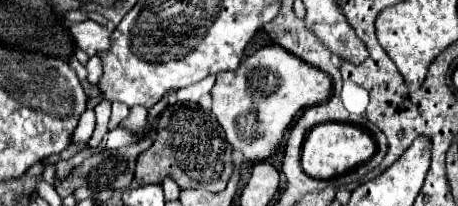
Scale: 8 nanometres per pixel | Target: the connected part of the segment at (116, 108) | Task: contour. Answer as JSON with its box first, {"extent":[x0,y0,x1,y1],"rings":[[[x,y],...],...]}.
{"extent":[110,101,130,127],"rings":[[[114,101],[112,103],[112,117],[110,117],[110,127],[118,127],[126,117],[130,115],[130,109],[124,103]]]}

